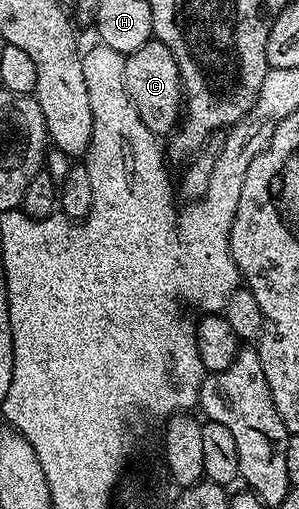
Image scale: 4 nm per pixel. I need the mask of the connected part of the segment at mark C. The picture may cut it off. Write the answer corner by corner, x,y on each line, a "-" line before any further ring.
156,38
148,40
139,50
125,57
125,81
129,100
139,110
139,118
143,118
143,126
151,130
159,138
165,138
176,129
183,115
183,89
179,66

